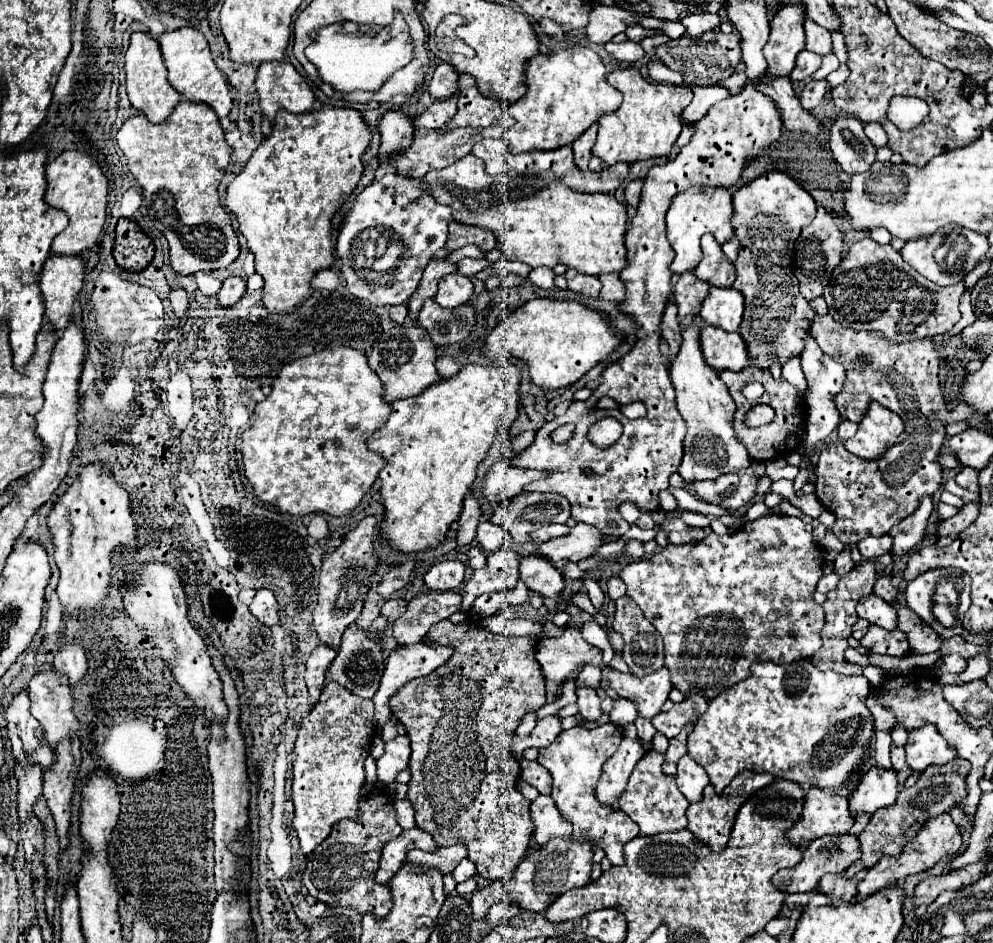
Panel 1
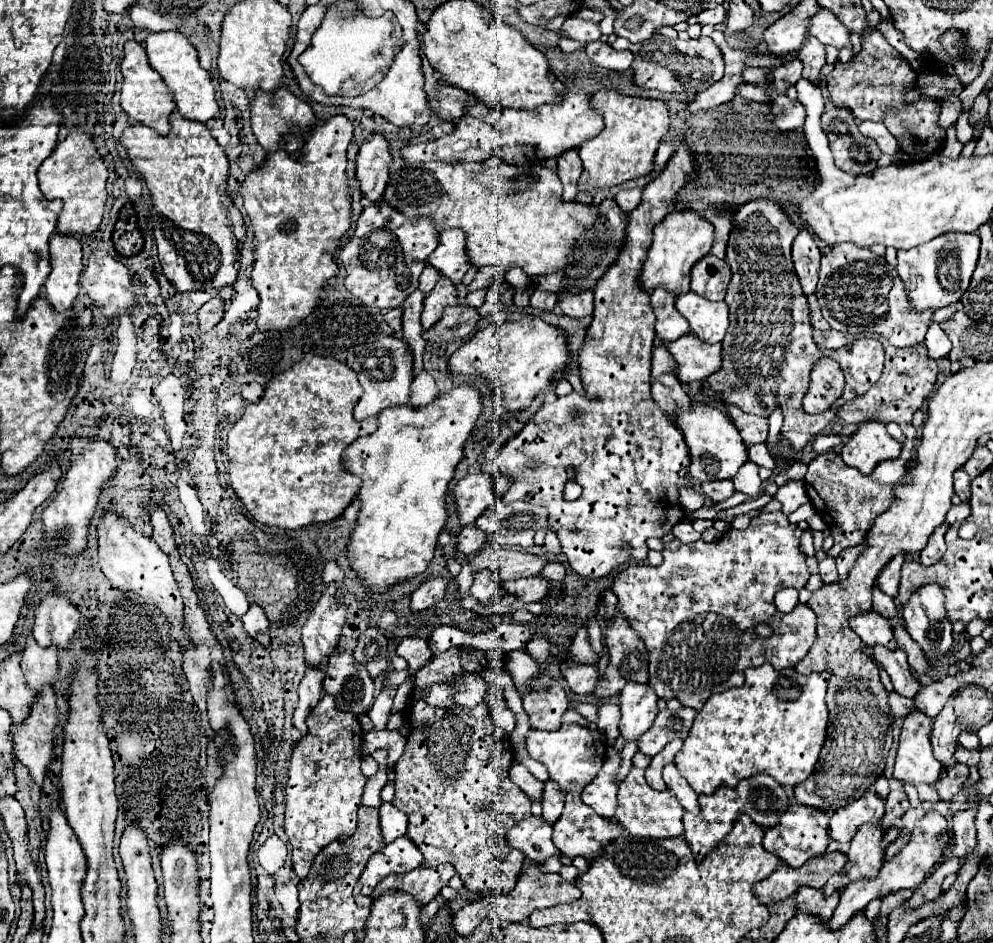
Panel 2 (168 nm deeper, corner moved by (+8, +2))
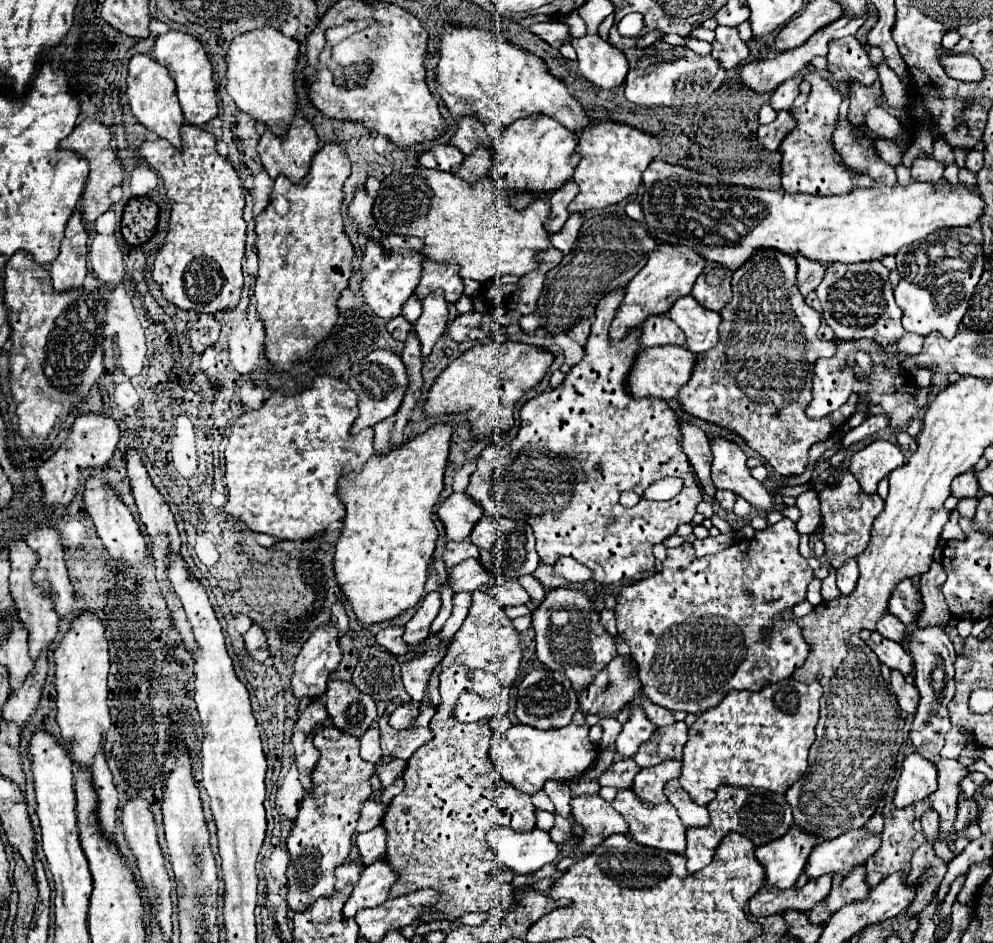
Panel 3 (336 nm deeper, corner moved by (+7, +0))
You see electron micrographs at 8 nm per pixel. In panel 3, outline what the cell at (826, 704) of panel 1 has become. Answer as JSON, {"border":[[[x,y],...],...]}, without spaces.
{"border":[[[793,677],[779,683],[765,685],[763,691],[731,691],[723,703],[705,711],[697,717],[695,725],[689,729],[689,741],[683,749],[681,767],[681,787],[691,795],[697,805],[707,805],[715,799],[715,789],[719,785],[733,787],[759,787],[773,793],[785,793],[807,769],[807,753],[815,741],[815,725],[819,721],[819,699],[823,689],[819,681],[799,683]]]}

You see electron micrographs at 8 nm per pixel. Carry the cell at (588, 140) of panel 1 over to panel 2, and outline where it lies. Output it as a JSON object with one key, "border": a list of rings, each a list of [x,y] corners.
{"border":[[[570,149],[570,153],[562,153],[562,157],[558,157],[558,177],[564,183],[564,201],[572,201],[576,197],[580,173],[582,163],[578,157],[578,149]]]}

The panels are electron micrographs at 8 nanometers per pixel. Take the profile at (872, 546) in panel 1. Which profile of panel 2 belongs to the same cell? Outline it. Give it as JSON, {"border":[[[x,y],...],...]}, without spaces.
{"border":[[[864,543],[864,545],[850,547],[850,549],[842,551],[842,553],[836,557],[836,565],[838,565],[838,575],[840,575],[840,579],[846,579],[846,577],[848,577],[850,569],[854,567],[854,563],[858,561],[858,557],[860,557],[862,551],[866,551],[866,543]]]}

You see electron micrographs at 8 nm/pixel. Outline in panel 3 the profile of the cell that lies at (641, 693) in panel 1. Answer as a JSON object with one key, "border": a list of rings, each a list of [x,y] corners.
{"border":[[[631,707],[631,719],[623,725],[623,731],[617,737],[617,753],[621,757],[633,757],[635,751],[639,751],[639,747],[651,737],[651,733],[655,731],[655,725],[645,717],[643,709],[639,707]]]}

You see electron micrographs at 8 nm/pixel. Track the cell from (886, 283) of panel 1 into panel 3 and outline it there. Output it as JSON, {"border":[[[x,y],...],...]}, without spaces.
{"border":[[[861,261],[851,265],[831,263],[815,293],[823,305],[823,319],[837,339],[857,341],[865,337],[887,347],[895,345],[905,333],[901,325],[901,309],[893,299],[889,271],[881,261]]]}

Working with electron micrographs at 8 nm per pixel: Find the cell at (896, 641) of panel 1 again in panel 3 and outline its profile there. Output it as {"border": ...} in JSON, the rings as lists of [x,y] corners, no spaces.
{"border":[[[891,671],[891,689],[895,691],[901,709],[905,713],[913,715],[917,711],[917,703],[919,703],[917,687],[911,685],[911,683],[907,683],[899,671]]]}

